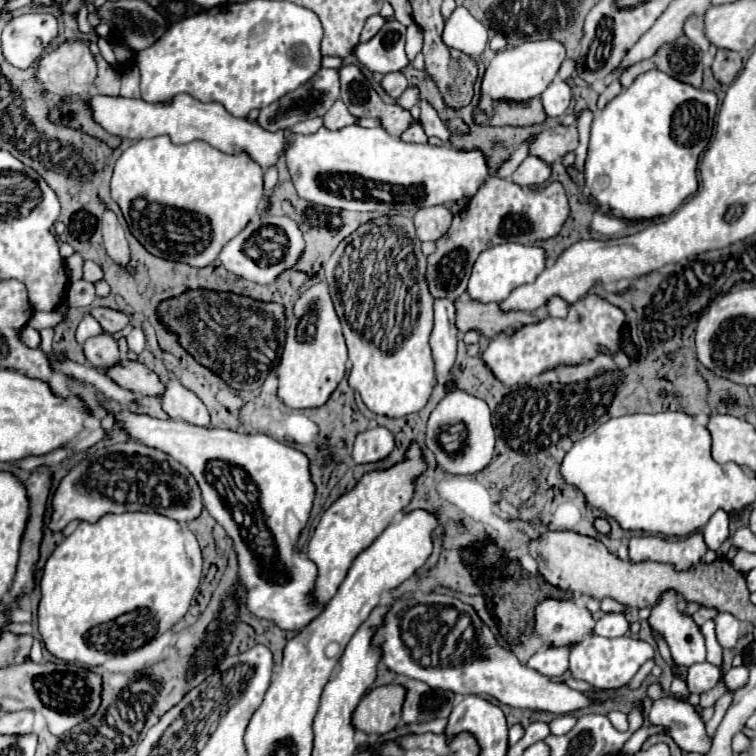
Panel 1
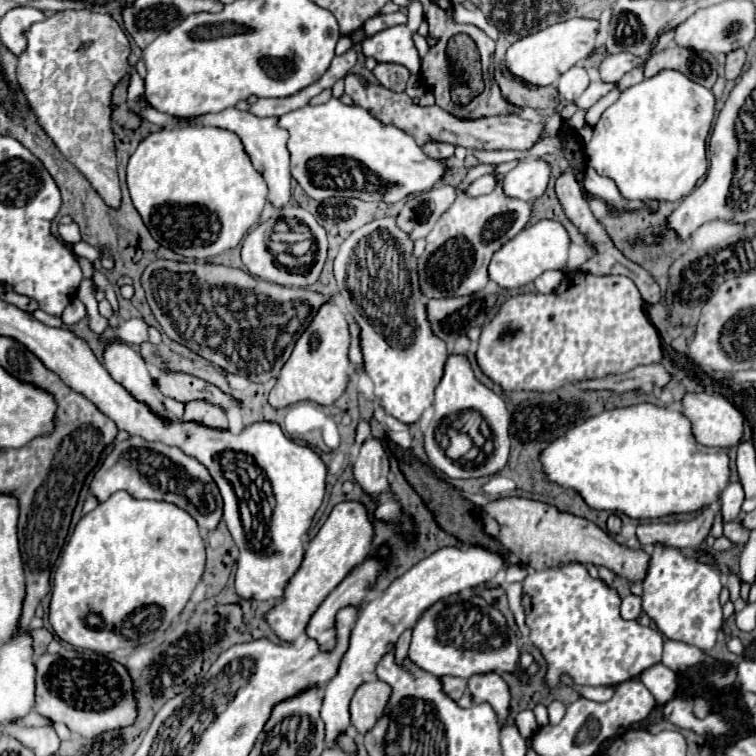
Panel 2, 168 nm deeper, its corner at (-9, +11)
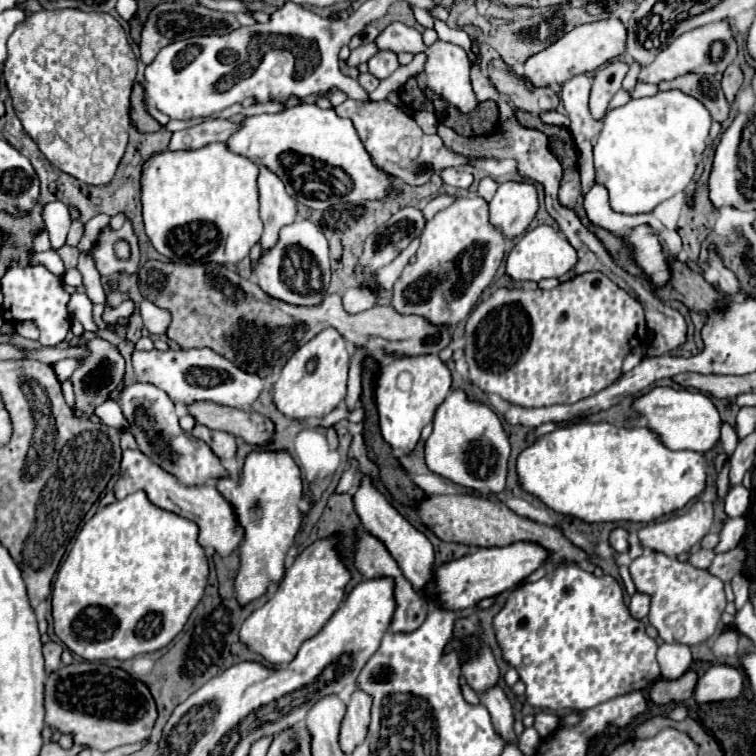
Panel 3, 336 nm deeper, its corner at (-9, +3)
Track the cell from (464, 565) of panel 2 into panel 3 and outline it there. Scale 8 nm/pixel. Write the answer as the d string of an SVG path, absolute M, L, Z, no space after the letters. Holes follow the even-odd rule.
M519 541L507 547L477 549L475 553L469 553L457 561L451 561L435 571L435 577L439 577L439 589L443 589L443 597L439 597L439 601L443 601L447 609L473 607L483 599L515 589L547 559L549 559L549 551L533 541Z

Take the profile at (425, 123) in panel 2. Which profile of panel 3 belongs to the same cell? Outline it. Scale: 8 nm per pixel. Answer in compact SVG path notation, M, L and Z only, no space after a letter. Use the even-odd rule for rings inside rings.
M347 99L339 107L335 107L335 113L353 121L373 165L395 181L403 181L407 185L425 185L431 175L441 173L447 167L459 169L461 165L467 165L465 157L455 157L455 153L447 153L447 149L439 141L439 135L425 135L413 117L401 113L389 101L363 103Z

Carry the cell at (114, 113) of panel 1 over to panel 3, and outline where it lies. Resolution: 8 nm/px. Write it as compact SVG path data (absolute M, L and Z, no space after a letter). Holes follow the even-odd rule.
M263 167L259 173L259 203L261 203L259 215L265 225L265 231L261 237L261 249L267 251L277 243L281 227L295 221L297 205L287 195L283 181L279 181L275 173Z

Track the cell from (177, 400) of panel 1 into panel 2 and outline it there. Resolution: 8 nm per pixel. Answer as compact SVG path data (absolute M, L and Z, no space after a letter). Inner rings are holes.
M189 401L189 403L185 403L183 419L199 421L201 425L215 427L215 429L227 429L225 411L219 405L213 405L209 401Z

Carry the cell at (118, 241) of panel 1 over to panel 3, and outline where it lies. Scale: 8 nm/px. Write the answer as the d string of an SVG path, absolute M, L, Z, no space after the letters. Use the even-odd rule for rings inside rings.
M79 9L35 11L21 21L7 41L3 77L13 99L15 113L37 143L41 153L61 169L89 185L105 185L117 171L129 139L129 97L137 75L137 59L119 21L109 13L85 13Z

